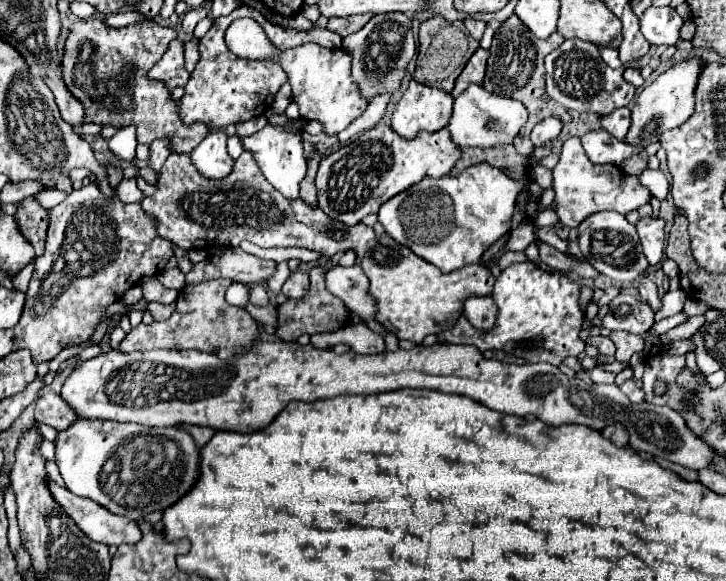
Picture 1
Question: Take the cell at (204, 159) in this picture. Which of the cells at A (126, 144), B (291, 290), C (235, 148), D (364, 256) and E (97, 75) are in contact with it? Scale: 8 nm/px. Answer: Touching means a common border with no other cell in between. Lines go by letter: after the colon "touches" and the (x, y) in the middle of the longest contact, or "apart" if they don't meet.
A: apart
B: apart
C: touches (228, 152)
D: touches (214, 179)
E: touches (199, 143)

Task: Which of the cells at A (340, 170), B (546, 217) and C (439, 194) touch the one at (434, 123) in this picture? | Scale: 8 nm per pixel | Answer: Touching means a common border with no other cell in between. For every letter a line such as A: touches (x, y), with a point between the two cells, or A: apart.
A: touches (415, 136)
B: apart
C: apart

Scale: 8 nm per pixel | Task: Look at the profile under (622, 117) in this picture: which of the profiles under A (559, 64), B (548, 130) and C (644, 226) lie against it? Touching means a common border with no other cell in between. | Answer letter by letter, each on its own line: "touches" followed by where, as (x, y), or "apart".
A: touches (614, 111)
B: apart
C: apart

